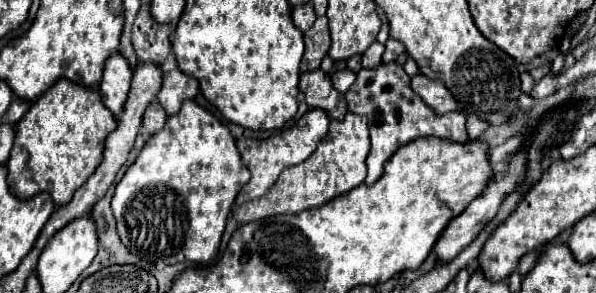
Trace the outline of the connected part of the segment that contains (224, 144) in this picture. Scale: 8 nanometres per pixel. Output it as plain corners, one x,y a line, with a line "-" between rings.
185,100
181,110
167,118
165,128
145,142
137,160
127,168
125,176
115,186
111,208
121,242
131,254
151,264
177,264
185,260
199,264
211,262
219,250
227,214
249,176
251,174
243,166
235,148
235,138
227,126
223,126
209,110
197,106
193,100

